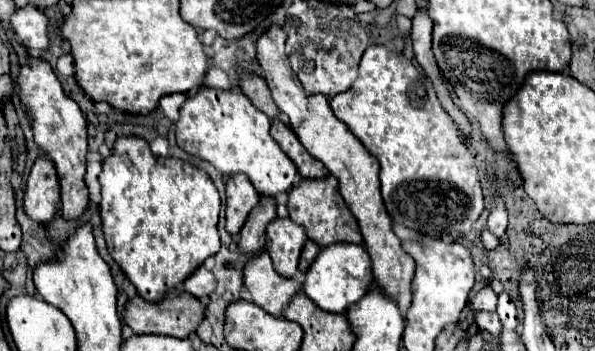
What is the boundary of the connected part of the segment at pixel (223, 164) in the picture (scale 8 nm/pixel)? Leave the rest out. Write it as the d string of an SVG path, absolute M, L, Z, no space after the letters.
M204 87L194 97L188 97L184 101L184 105L180 107L180 119L176 121L176 143L186 153L212 163L222 175L236 175L236 173L248 175L248 179L252 181L256 191L266 197L276 197L280 193L288 193L298 181L296 165L288 159L288 155L270 137L270 119L262 111L258 111L244 93Z

